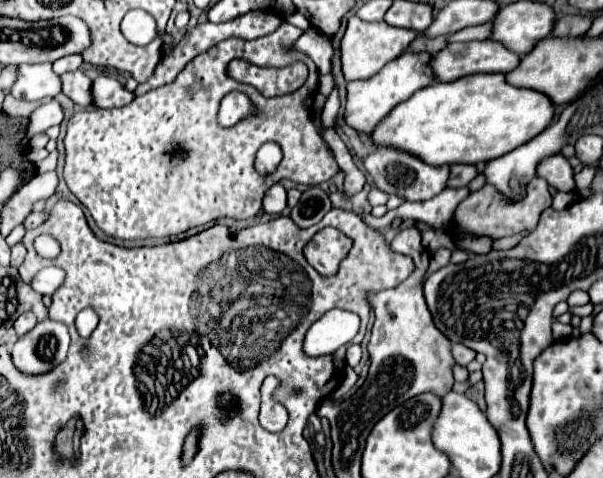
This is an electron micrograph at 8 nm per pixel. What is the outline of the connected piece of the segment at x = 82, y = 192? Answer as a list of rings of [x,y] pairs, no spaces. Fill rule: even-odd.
[[[282,21],[282,25],[272,31],[270,35],[258,39],[238,39],[230,37],[220,41],[218,45],[210,47],[208,51],[200,53],[190,61],[182,73],[168,85],[152,89],[142,97],[136,97],[130,105],[120,109],[86,109],[74,113],[68,121],[68,131],[64,137],[66,143],[66,167],[64,167],[64,181],[68,189],[78,197],[78,201],[90,211],[96,225],[110,237],[116,239],[144,239],[144,237],[164,237],[182,233],[190,227],[216,221],[222,217],[234,219],[250,219],[262,209],[264,193],[278,181],[290,179],[300,185],[320,185],[330,181],[340,169],[332,157],[332,151],[324,143],[322,135],[314,125],[314,113],[306,105],[308,97],[314,97],[318,91],[318,69],[310,61],[310,57],[302,57],[300,53],[286,53],[282,45],[290,45],[290,41],[298,39],[302,29]],[[242,57],[254,65],[262,67],[286,67],[296,61],[302,61],[310,75],[306,83],[292,95],[266,99],[250,85],[242,85],[226,75],[226,65],[234,59]],[[230,91],[244,91],[252,103],[258,107],[258,115],[236,123],[234,127],[220,127],[218,125],[218,109],[220,101]],[[264,143],[278,143],[282,149],[282,161],[278,169],[268,175],[260,177],[254,171],[254,155]]]

